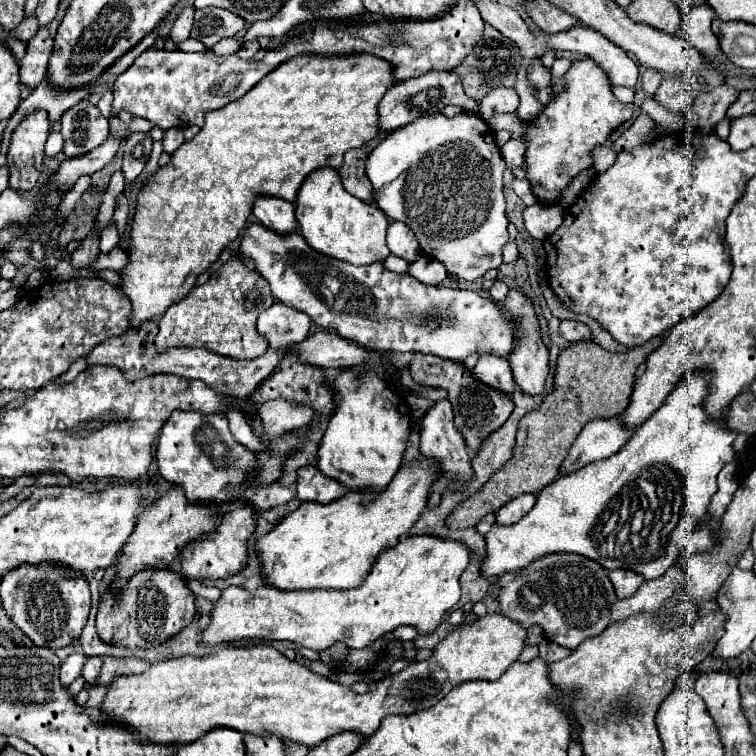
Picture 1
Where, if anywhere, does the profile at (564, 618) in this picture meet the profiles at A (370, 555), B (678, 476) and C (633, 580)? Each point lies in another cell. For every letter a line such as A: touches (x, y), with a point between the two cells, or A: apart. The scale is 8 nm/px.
A: apart
B: touches (556, 553)
C: touches (612, 585)

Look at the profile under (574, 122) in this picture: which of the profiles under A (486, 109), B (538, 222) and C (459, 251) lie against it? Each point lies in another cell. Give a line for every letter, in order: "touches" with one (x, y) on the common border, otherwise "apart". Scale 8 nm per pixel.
A: touches (500, 113)
B: touches (544, 203)
C: touches (489, 126)

